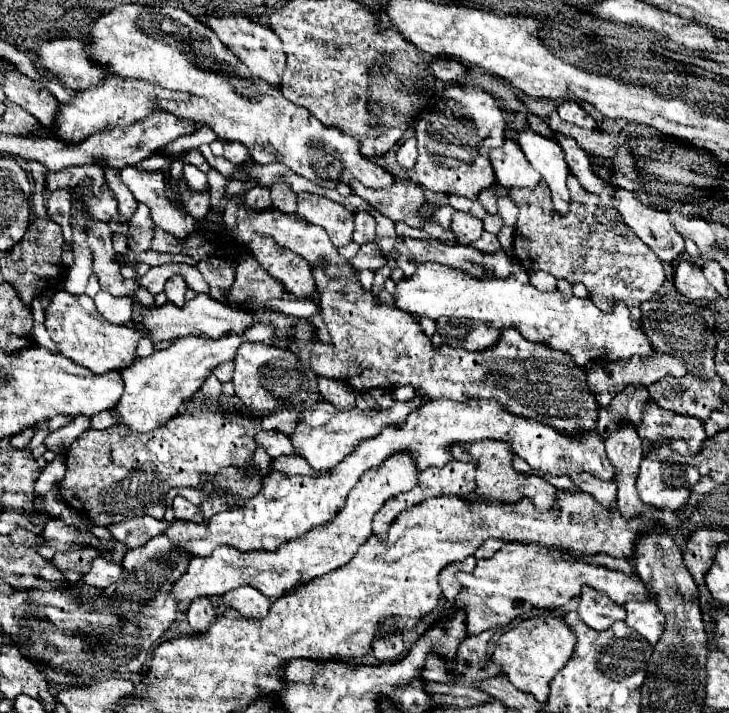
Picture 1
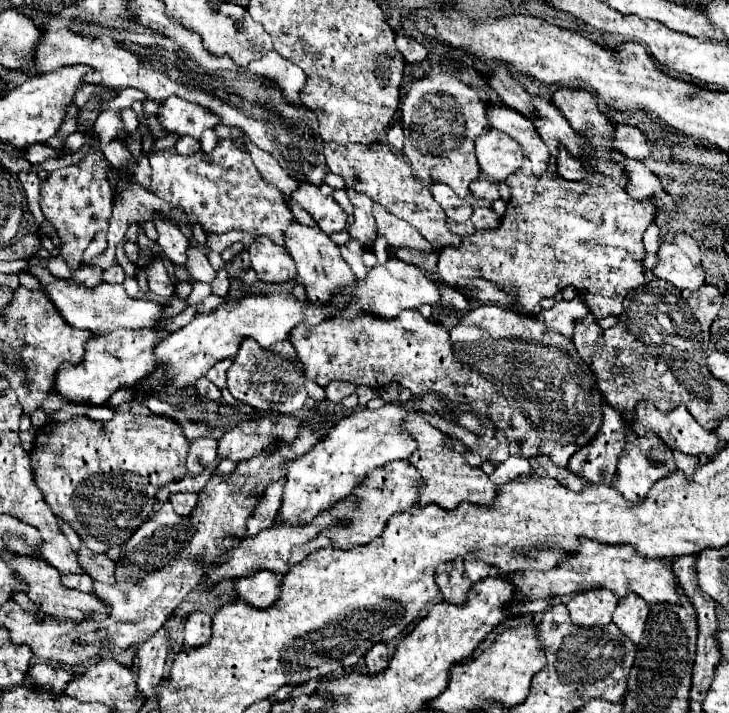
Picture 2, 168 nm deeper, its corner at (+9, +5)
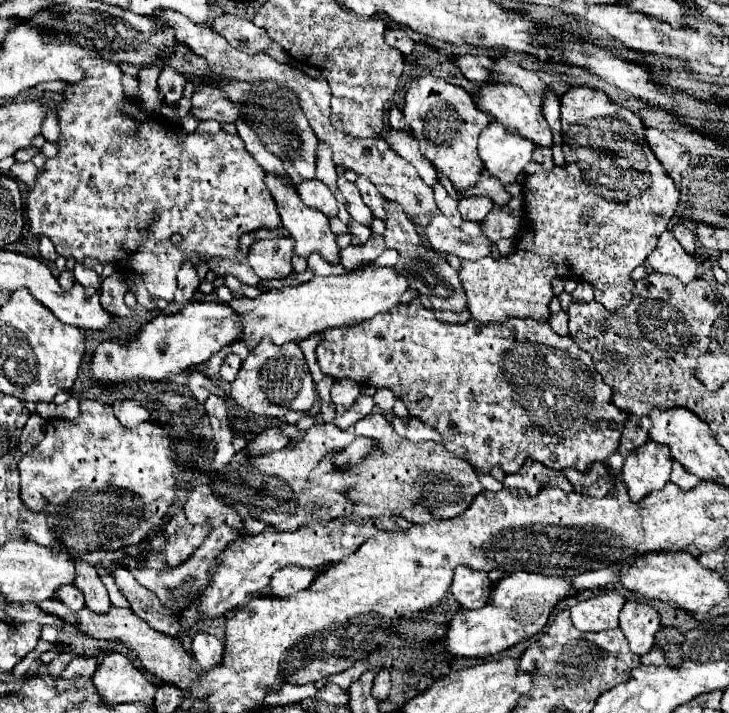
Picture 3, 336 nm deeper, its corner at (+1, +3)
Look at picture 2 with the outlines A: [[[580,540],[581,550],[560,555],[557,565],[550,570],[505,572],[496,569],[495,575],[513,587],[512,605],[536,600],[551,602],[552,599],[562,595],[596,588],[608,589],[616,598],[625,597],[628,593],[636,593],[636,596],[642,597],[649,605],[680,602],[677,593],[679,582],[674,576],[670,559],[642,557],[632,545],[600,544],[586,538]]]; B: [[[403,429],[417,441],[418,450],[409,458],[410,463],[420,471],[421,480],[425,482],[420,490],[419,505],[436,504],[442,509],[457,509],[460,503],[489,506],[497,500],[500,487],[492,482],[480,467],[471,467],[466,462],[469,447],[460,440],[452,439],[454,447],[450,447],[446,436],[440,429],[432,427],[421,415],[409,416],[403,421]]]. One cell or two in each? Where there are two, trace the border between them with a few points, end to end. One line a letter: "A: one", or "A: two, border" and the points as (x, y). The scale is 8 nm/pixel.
A: one
B: one

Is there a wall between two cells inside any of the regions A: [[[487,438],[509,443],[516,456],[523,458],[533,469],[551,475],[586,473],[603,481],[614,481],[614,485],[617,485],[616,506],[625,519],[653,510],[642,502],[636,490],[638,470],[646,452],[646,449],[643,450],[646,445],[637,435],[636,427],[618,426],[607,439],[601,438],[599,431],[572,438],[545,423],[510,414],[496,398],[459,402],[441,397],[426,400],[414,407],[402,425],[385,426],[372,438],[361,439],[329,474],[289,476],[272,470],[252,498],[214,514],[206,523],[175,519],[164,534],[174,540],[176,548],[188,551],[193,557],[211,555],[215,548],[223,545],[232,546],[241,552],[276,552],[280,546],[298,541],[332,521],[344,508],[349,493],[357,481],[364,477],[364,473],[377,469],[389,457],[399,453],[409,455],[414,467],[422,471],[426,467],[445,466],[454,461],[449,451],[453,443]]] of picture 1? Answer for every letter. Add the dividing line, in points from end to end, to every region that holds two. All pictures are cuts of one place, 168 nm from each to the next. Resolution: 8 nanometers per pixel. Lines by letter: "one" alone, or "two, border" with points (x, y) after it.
A: two, border (604, 439), (603, 449), (614, 470), (612, 480)

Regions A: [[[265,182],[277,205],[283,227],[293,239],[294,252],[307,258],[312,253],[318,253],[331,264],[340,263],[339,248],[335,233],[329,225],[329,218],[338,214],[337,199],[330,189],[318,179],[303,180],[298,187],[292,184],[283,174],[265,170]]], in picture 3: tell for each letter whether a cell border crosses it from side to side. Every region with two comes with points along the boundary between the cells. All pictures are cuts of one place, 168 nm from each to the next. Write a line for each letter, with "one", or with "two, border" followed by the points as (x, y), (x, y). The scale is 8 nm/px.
A: two, border (297, 187), (296, 192), (304, 202), (321, 210), (329, 217)

